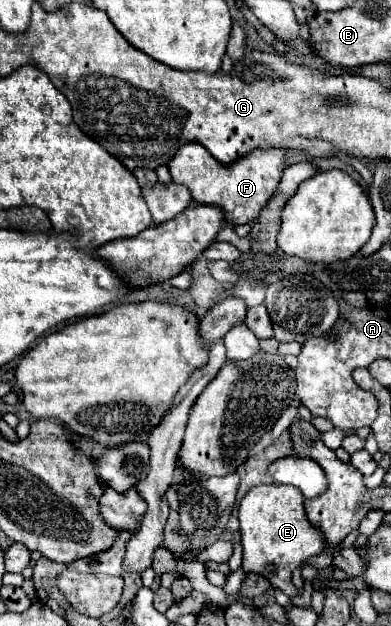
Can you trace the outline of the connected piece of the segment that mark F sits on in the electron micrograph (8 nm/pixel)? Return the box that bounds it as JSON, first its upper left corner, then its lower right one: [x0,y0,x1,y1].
[168,143,286,225]

